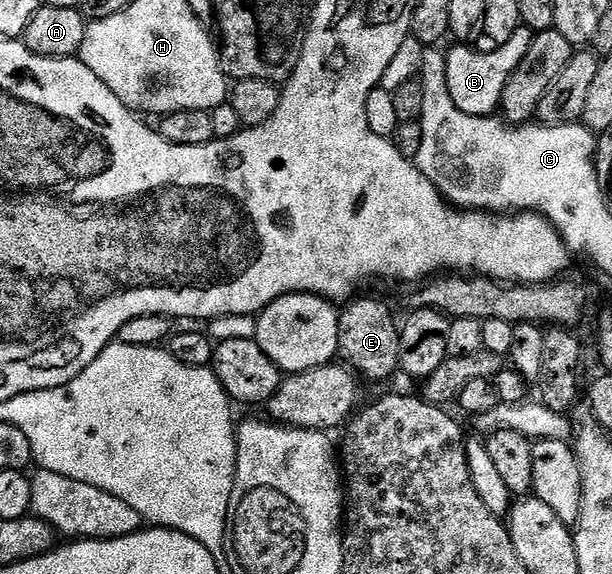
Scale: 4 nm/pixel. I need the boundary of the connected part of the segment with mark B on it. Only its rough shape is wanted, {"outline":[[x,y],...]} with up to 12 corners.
{"outline":[[519,25],[493,51],[453,45],[445,57],[451,101],[492,116],[535,32]]}

